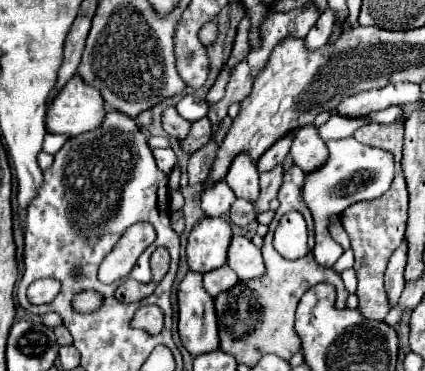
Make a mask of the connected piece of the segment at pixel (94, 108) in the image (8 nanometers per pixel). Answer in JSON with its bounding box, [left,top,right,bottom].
[46,75,106,137]

